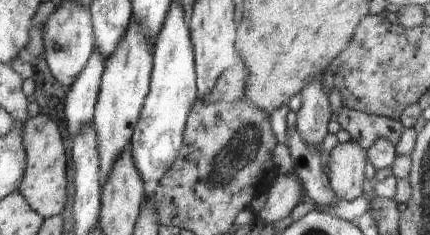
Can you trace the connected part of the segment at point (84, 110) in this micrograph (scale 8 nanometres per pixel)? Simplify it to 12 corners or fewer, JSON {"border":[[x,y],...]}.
{"border":[[94,52],[64,94],[72,137],[93,125],[106,58]]}

